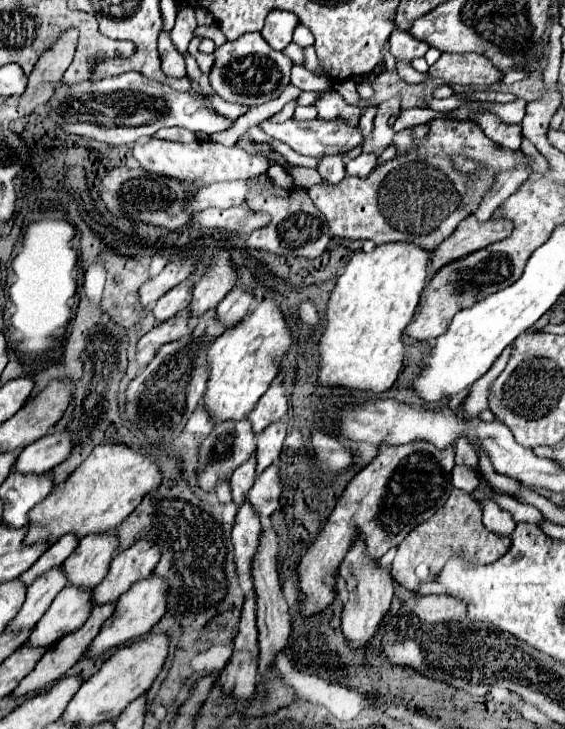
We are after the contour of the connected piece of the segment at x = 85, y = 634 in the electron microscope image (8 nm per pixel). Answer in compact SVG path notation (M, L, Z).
M116 603L96 605L96 607L92 609L92 615L90 615L90 619L86 621L86 625L80 627L78 631L74 631L74 633L62 637L58 643L54 643L54 645L50 647L50 651L46 651L46 655L40 659L40 663L36 665L36 669L20 681L20 685L14 689L14 695L22 695L22 693L28 693L28 691L34 691L34 689L44 689L44 687L48 687L50 683L58 681L74 663L78 663L78 661L82 659L82 655L88 651L90 643L94 641L94 637L98 635L100 627L102 627L104 621L110 617L110 613L114 613L114 609L116 609Z

